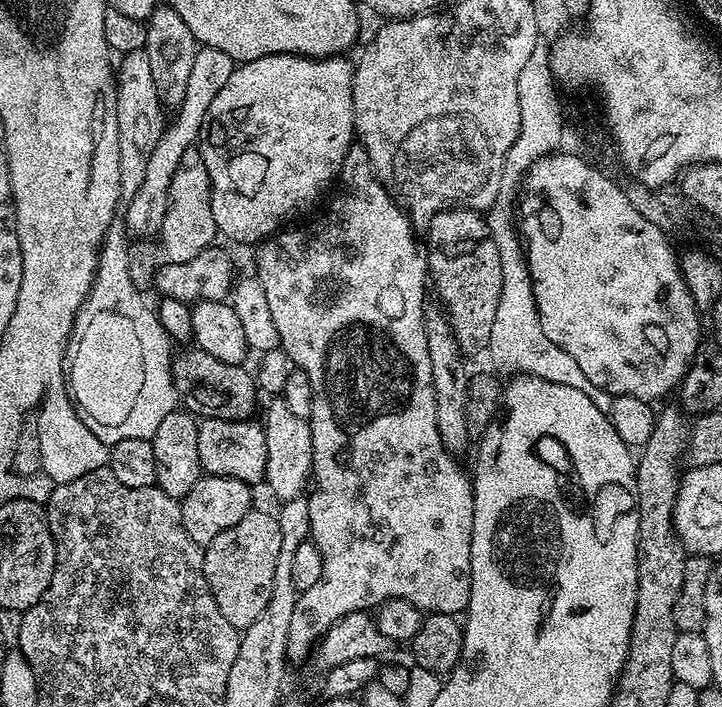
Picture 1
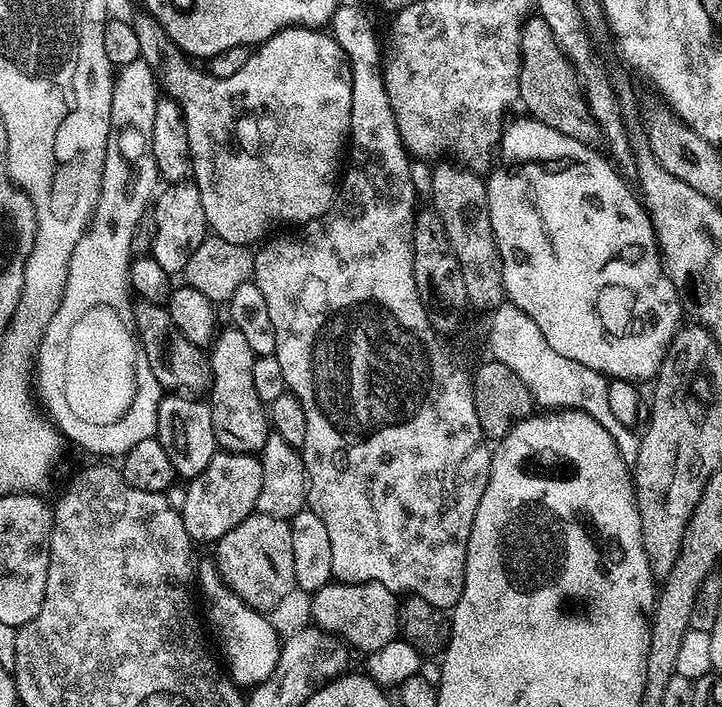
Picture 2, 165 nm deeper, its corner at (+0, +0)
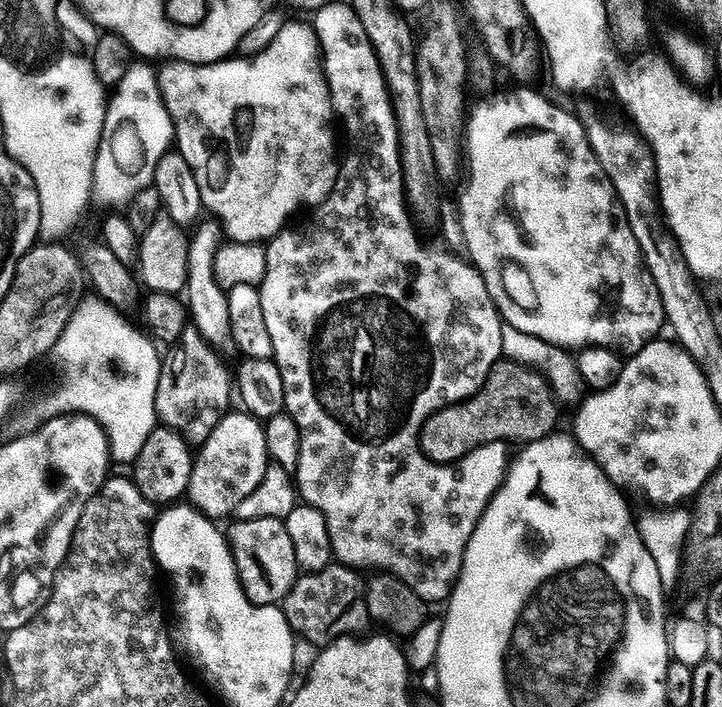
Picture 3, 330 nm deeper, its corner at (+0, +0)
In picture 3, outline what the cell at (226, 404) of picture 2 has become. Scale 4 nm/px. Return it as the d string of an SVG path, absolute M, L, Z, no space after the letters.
M204 218L195 225L194 233L188 241L188 282L186 285L186 310L191 321L208 337L218 350L233 347L230 335L230 310L228 293L216 281L214 260L222 245L222 225L216 218Z

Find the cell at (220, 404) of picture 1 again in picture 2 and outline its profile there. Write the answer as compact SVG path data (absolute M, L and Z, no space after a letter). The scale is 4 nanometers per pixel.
M143 298L137 299L132 304L132 321L136 327L136 338L140 341L140 349L146 354L146 362L150 362L150 371L154 373L154 378L158 378L161 389L207 389L211 385L212 365L205 349L182 338L164 304L155 304Z

